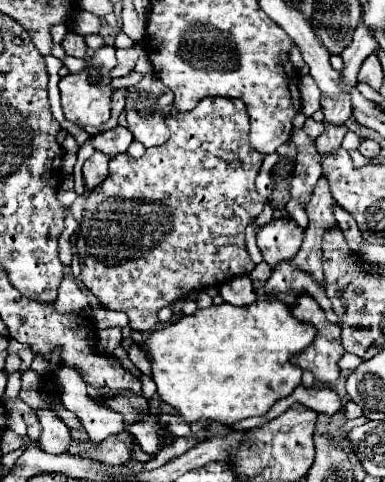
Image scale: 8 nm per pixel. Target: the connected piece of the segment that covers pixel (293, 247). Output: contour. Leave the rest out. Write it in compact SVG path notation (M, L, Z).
M274 219L258 231L256 239L264 261L274 269L280 261L290 261L298 253L304 231L292 219Z

